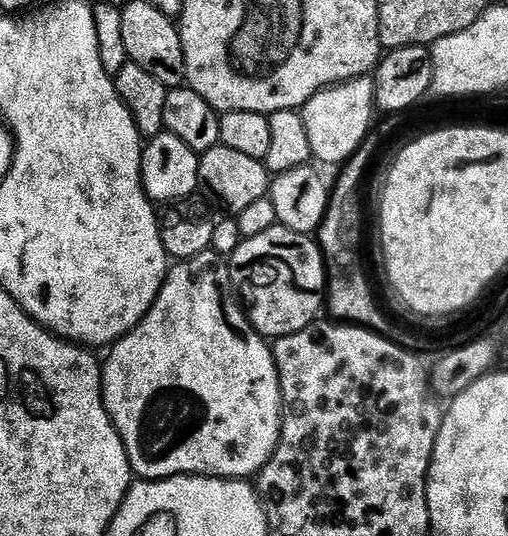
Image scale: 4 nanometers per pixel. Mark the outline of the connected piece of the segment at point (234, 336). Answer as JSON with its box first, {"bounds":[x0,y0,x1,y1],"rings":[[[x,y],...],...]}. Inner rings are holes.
{"bounds":[102,248,282,480],"rings":[[[209,248],[203,250],[202,253],[194,255],[193,258],[186,258],[177,261],[175,265],[169,269],[168,277],[164,280],[164,286],[158,292],[158,296],[154,300],[154,304],[150,308],[150,312],[146,312],[146,316],[138,323],[137,326],[132,329],[124,338],[121,338],[119,342],[115,343],[107,351],[108,362],[103,363],[102,373],[104,376],[104,406],[108,409],[109,416],[112,417],[112,423],[116,426],[116,431],[120,433],[121,440],[124,441],[124,447],[128,453],[128,462],[132,465],[133,475],[139,476],[144,480],[159,480],[162,478],[174,478],[177,476],[207,476],[210,478],[231,478],[233,480],[248,480],[252,477],[259,475],[263,470],[265,464],[272,459],[272,453],[276,451],[277,444],[280,443],[280,424],[282,421],[282,399],[280,397],[280,377],[276,371],[276,360],[274,357],[274,350],[271,345],[266,341],[264,335],[257,332],[252,327],[252,322],[249,320],[245,307],[238,301],[237,291],[232,284],[232,273],[228,271],[228,262],[220,254],[215,254],[215,249]]]}

